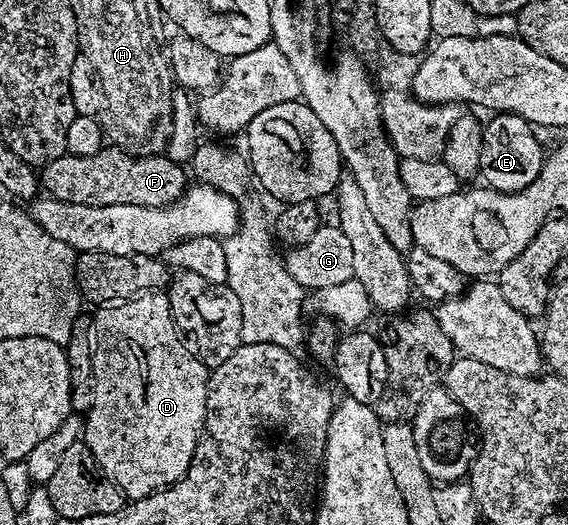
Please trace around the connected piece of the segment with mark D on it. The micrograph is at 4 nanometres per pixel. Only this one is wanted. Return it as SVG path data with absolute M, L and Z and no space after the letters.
M150 293L139 295L135 299L129 299L125 303L106 305L96 312L93 320L93 407L87 413L84 420L83 441L89 447L92 462L101 466L100 474L109 479L130 500L145 499L173 483L176 479L182 479L189 467L191 457L195 453L197 444L203 434L205 425L205 402L209 396L210 368L200 363L193 356L192 351L185 346L184 339L178 331L173 314L169 308L169 296L165 293Z

